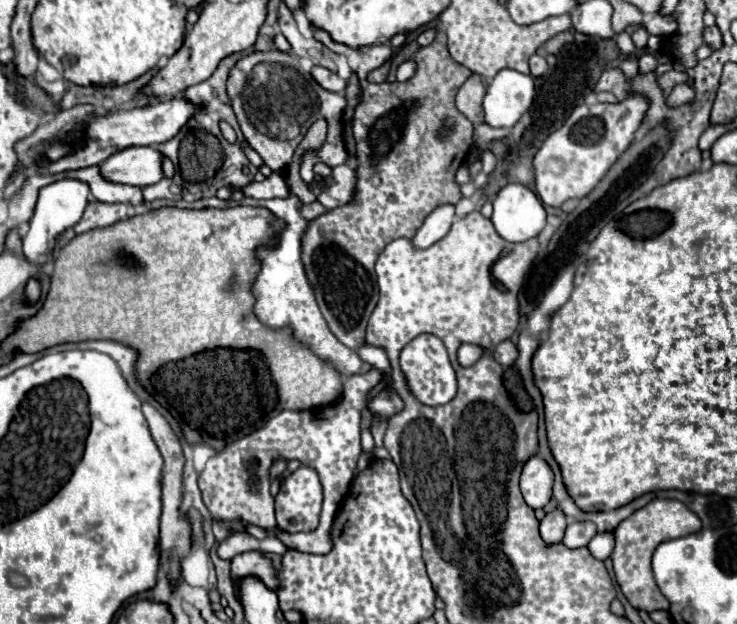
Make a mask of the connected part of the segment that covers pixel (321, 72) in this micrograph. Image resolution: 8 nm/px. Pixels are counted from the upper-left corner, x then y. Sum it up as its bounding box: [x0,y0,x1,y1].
[312,67,346,93]

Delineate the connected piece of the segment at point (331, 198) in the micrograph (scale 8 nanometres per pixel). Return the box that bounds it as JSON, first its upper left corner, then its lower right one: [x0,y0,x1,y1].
[318,165,356,209]

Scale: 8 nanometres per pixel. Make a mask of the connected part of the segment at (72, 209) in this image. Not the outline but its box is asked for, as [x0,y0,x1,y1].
[22,179,90,265]

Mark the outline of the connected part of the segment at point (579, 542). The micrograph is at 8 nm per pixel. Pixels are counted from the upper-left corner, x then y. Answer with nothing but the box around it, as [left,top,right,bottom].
[562,521,596,549]

